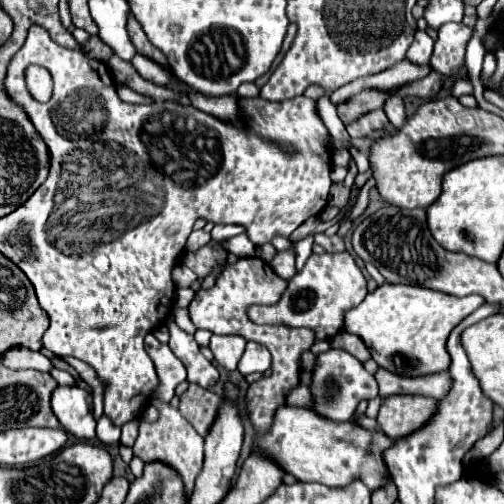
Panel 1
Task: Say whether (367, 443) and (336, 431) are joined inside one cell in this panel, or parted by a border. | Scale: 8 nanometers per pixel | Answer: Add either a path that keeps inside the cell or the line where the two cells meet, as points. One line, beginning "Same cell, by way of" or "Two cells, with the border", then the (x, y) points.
Same cell, by way of (352, 436)

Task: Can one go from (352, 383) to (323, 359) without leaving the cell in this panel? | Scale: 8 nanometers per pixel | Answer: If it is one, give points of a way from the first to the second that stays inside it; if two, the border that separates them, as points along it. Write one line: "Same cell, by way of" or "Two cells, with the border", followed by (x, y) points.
Same cell, by way of (349, 387)

